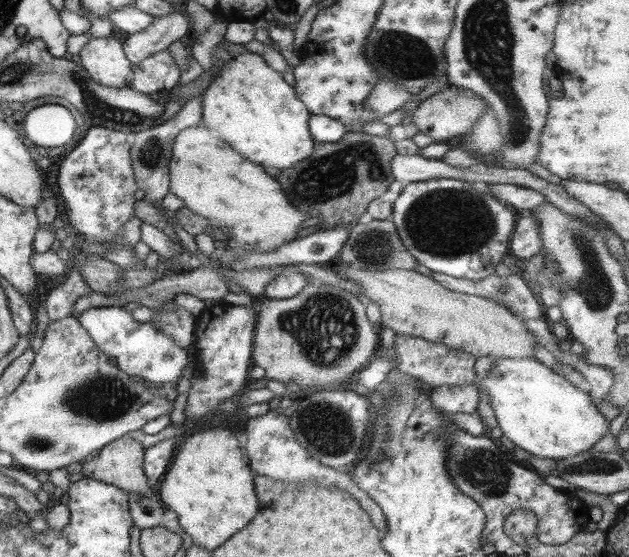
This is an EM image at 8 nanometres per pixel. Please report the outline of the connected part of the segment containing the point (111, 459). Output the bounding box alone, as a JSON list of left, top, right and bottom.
[83,436,150,497]

